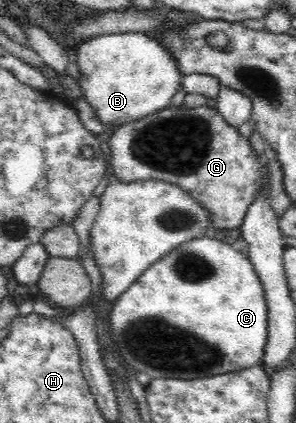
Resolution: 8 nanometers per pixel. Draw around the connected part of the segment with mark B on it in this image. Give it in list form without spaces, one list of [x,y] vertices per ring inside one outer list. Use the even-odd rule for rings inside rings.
[[[143,32],[103,34],[83,41],[77,57],[72,72],[83,90],[83,98],[95,110],[99,121],[107,126],[107,135],[110,126],[129,124],[133,120],[144,119],[147,115],[153,115],[169,107],[182,83],[183,75],[179,71],[175,58],[157,37]]]

